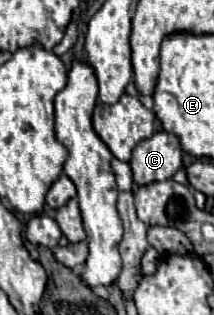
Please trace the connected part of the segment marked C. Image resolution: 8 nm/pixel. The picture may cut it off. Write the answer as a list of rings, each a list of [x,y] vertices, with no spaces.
[[[158,131],[150,139],[140,141],[132,151],[130,167],[136,185],[150,185],[170,179],[182,167],[182,147],[178,137]]]

